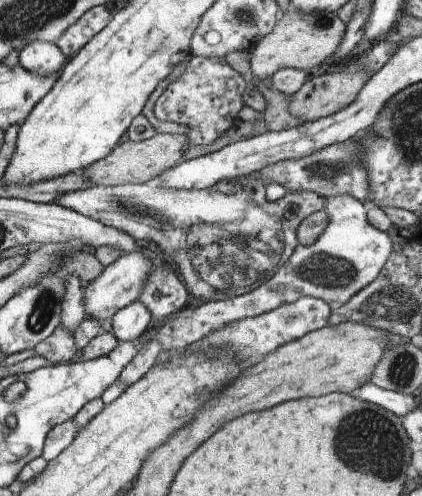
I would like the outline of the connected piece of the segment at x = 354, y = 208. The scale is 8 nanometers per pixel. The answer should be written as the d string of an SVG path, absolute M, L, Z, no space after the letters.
M350 195L326 198L323 211L328 215L329 224L315 244L300 245L291 260L281 263L278 271L251 293L211 300L196 309L182 309L179 313L172 313L154 335L163 346L162 349L182 351L210 333L224 329L224 325L258 317L282 305L295 303L302 297L342 304L351 300L356 293L367 288L379 277L394 249L391 232L378 230L368 221L368 208L369 206Z

